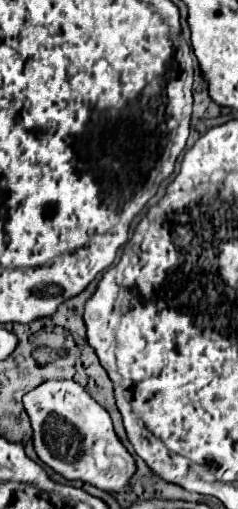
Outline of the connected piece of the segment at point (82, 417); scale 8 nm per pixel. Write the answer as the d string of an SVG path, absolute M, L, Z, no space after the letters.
M46 381L24 397L24 407L34 429L34 449L48 467L66 479L80 479L104 491L128 493L128 481L132 479L132 473L136 473L136 461L114 433L110 415L76 381Z

